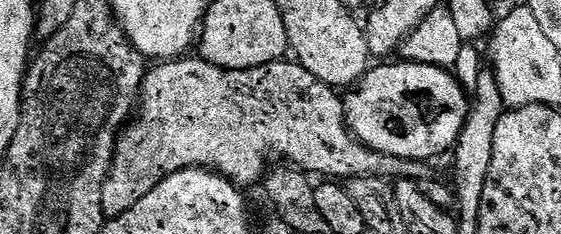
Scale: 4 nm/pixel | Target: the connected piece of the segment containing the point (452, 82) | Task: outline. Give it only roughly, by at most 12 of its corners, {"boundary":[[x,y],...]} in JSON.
{"boundary":[[381,62],[344,97],[371,150],[432,161],[471,100],[452,71]]}

